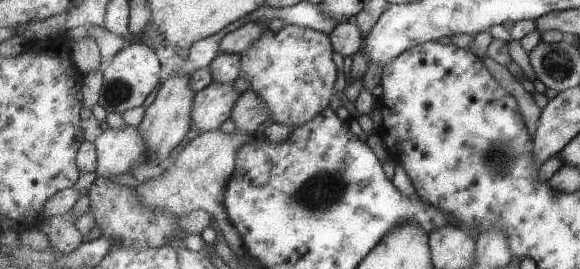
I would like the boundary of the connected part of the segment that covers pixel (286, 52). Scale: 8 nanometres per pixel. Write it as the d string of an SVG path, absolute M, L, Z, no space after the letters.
M287 25L279 32L268 28L259 41L243 52L243 72L252 78L250 88L262 95L267 105L270 105L269 123L283 123L300 128L330 107L330 102L335 98L334 88L338 82L338 72L340 72L338 64L334 62L334 51L332 37L327 32L298 25Z

